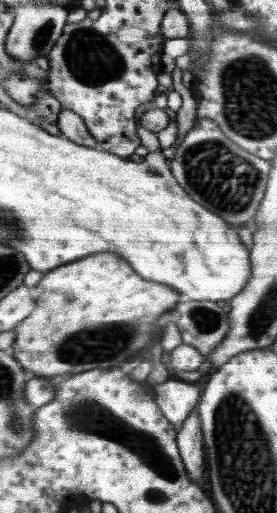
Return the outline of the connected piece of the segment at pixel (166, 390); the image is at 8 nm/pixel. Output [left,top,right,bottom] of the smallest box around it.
[155,380,200,429]

